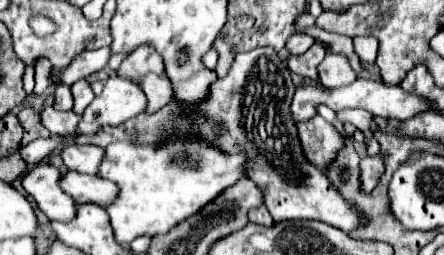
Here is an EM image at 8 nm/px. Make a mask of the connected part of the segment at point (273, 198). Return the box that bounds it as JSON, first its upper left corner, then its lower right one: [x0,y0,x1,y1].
[195,47,363,231]

